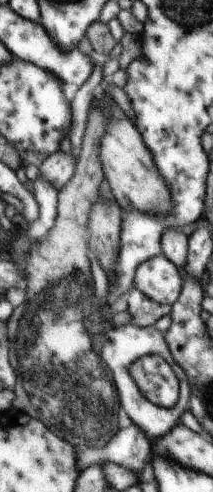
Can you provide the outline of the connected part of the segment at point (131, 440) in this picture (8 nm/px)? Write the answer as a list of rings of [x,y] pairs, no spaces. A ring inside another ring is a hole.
[[[133,422],[122,427],[120,432],[109,441],[107,447],[81,448],[73,445],[75,450],[75,466],[83,472],[89,465],[100,462],[112,462],[131,468],[137,475],[141,473],[142,463],[148,461],[151,453],[150,441],[144,431]]]

